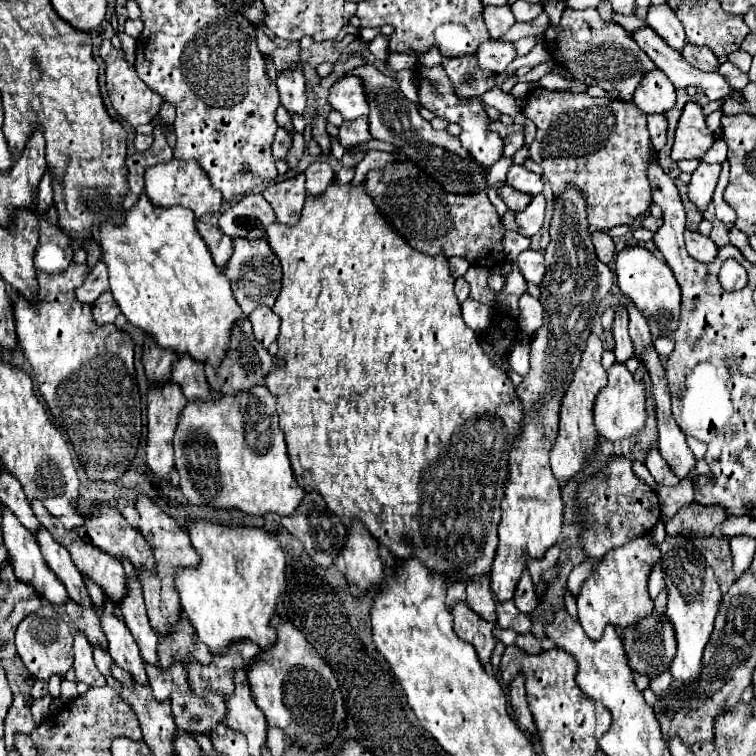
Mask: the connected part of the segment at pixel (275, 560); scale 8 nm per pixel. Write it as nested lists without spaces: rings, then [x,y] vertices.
[[[196,519],[194,523],[190,523],[188,531],[190,531],[188,535],[190,535],[190,541],[192,541],[194,549],[196,549],[198,555],[202,557],[202,563],[200,563],[196,569],[180,569],[180,571],[176,573],[176,587],[178,587],[178,591],[180,591],[182,611],[184,611],[184,615],[190,619],[190,623],[192,623],[198,639],[200,639],[204,645],[208,645],[208,649],[210,649],[212,655],[222,655],[232,643],[238,643],[238,641],[244,641],[244,639],[254,641],[260,649],[270,649],[270,647],[276,643],[276,631],[274,631],[274,627],[270,625],[270,621],[272,621],[272,617],[276,615],[276,607],[278,607],[278,603],[282,603],[284,593],[286,593],[286,557],[284,557],[284,551],[282,551],[282,547],[280,547],[280,543],[276,541],[276,537],[274,537],[272,533],[268,533],[268,531],[262,531],[262,529],[252,529],[252,527],[220,527],[220,525],[212,525],[210,521],[204,521],[204,519]]]

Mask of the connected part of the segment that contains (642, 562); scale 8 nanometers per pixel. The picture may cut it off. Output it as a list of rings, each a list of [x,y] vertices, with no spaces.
[[[646,537],[632,539],[604,555],[598,569],[588,577],[588,581],[584,581],[578,597],[580,625],[590,639],[600,639],[606,625],[614,625],[618,629],[636,627],[644,617],[654,613],[654,603],[648,595],[648,577],[658,561],[660,549]]]

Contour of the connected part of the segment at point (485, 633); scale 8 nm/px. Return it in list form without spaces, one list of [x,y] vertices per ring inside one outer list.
[[[456,603],[452,607],[452,617],[454,617],[454,633],[462,641],[474,645],[482,665],[490,663],[490,655],[498,643],[492,633],[496,625],[480,619],[466,603]]]

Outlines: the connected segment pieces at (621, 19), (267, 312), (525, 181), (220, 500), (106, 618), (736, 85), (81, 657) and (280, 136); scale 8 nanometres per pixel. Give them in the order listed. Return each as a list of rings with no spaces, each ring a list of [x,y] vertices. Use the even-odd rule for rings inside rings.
[[[613,12],[613,20],[620,24],[624,29],[626,29],[629,33],[635,31],[640,27],[644,27],[646,24],[645,20],[637,19],[636,16],[624,16],[621,14],[617,14]]]
[[[270,307],[254,309],[248,315],[248,319],[252,323],[254,337],[256,337],[256,341],[262,347],[268,347],[270,343],[274,343],[278,339],[278,333],[280,333],[280,317]]]
[[[512,165],[510,167],[508,185],[522,191],[522,193],[528,193],[528,195],[542,193],[542,179],[522,165]]]
[[[264,385],[212,401],[188,401],[180,413],[174,451],[180,489],[192,505],[240,509],[262,517],[266,513],[292,515],[304,499],[304,489],[294,479],[278,427],[276,397]],[[244,401],[250,401],[246,409]]]
[[[106,599],[106,605],[100,613],[102,629],[108,639],[108,653],[118,667],[122,667],[132,675],[134,681],[140,681],[140,685],[148,685],[144,661],[140,657],[140,651],[136,649],[136,641],[132,633],[128,633],[128,627],[124,625],[124,621],[116,619],[114,607],[116,605],[110,599]]]
[[[728,61],[720,65],[718,73],[728,81],[728,85],[730,85],[732,89],[744,89],[744,87],[748,85],[748,75],[742,73],[738,67],[734,67],[734,65],[728,63]]]
[[[76,633],[74,637],[74,671],[76,671],[76,679],[90,687],[106,685],[104,675],[100,675],[100,671],[94,665],[92,647],[86,641],[84,633]]]
[[[278,129],[276,139],[274,139],[274,143],[272,143],[272,155],[274,155],[274,159],[276,159],[276,161],[284,161],[290,147],[292,147],[292,137],[290,137],[290,133],[288,133],[286,129]]]

